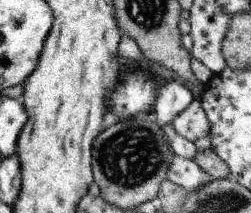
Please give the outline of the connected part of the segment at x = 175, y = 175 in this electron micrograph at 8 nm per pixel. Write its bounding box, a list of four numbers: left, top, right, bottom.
[166,155,210,192]

